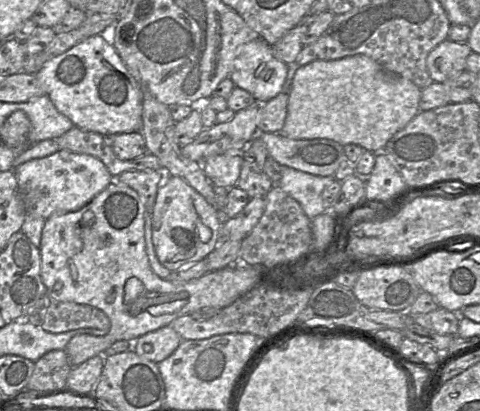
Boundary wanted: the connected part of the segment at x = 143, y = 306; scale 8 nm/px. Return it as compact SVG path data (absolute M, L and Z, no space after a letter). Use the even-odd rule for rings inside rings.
M116 179L97 194L83 208L72 212L55 212L45 220L40 241L40 275L46 292L54 299L90 305L103 311L110 319L106 335L80 334L70 339L65 352L72 367L104 351L120 340L135 341L140 336L169 325L176 318L201 308L224 308L271 276L271 269L253 267L244 263L228 265L209 271L200 278L187 282L161 279L150 267L146 253L145 206L139 194Z

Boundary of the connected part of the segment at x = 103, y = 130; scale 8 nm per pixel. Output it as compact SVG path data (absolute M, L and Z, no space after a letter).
M100 35L91 36L84 41L78 43L77 45L73 46L66 52L48 60L44 63L44 65L35 73L37 79L41 83L42 87L45 90L45 95L47 95L52 103L54 104L55 108L66 116L68 119L72 121L74 126L85 130L99 133L106 138L111 138L117 134L121 133L132 133L136 131L140 131L142 127L142 111L143 111L143 89L139 82L133 77L133 75L128 70L127 66L121 59L120 55L118 54L117 50L113 46L113 44L109 43L105 40L105 38Z

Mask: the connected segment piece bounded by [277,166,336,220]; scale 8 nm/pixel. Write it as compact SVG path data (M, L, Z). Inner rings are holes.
M282 166L282 177L277 185L295 199L312 220L326 212L321 194L334 181L336 181L334 176L316 176Z

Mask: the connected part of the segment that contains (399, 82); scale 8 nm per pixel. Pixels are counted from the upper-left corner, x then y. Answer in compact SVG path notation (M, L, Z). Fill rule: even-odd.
M366 55L316 60L295 72L288 94L285 123L279 134L294 140L327 139L342 146L355 144L367 151L379 153L420 112L420 99L421 90L413 82L388 73Z

